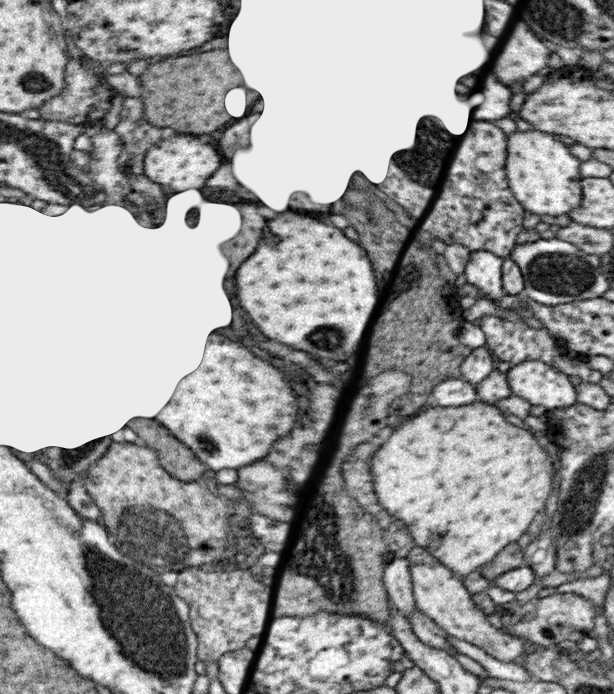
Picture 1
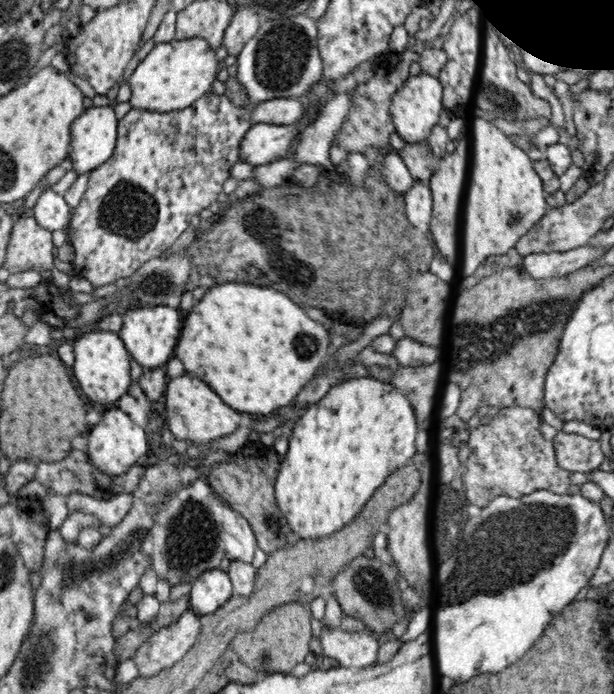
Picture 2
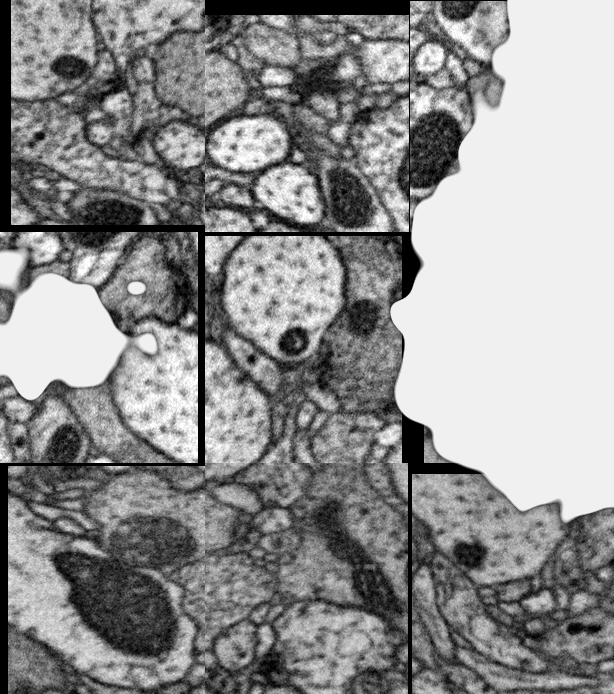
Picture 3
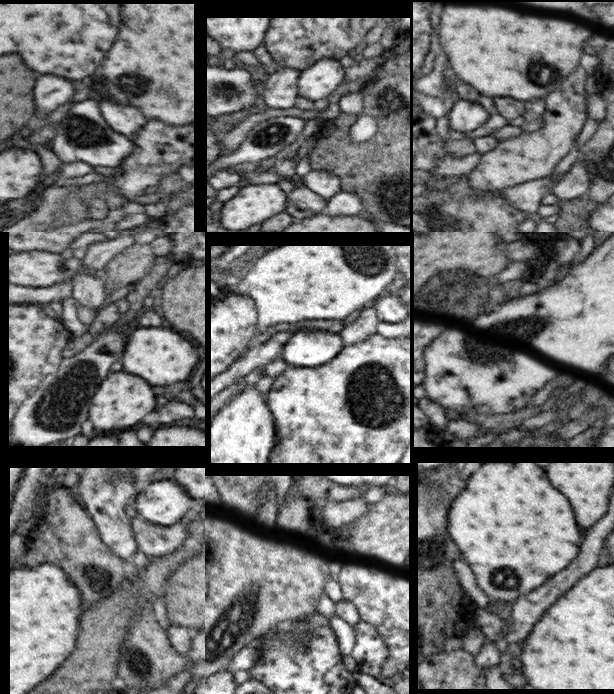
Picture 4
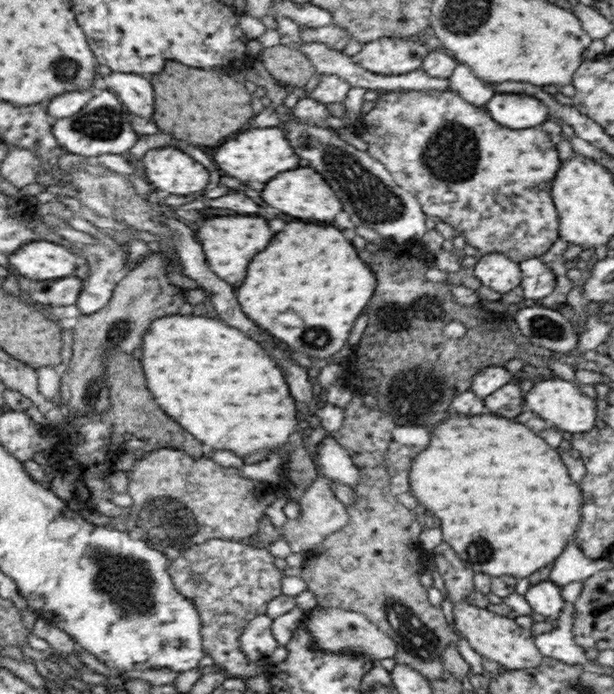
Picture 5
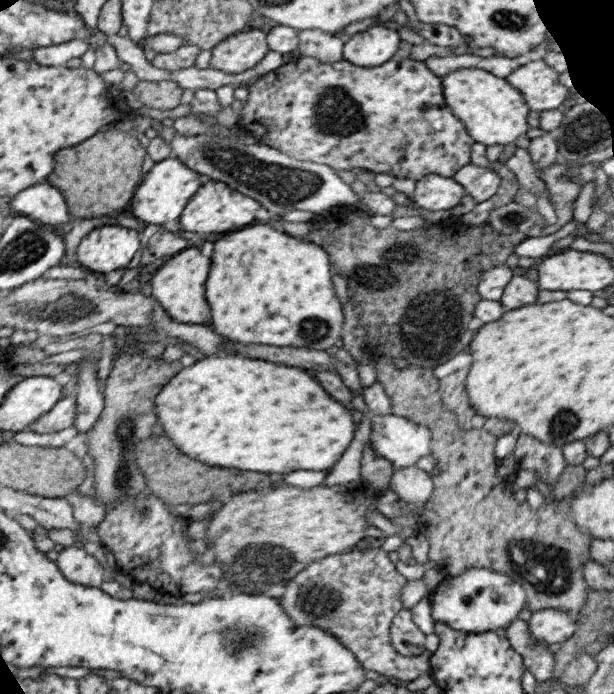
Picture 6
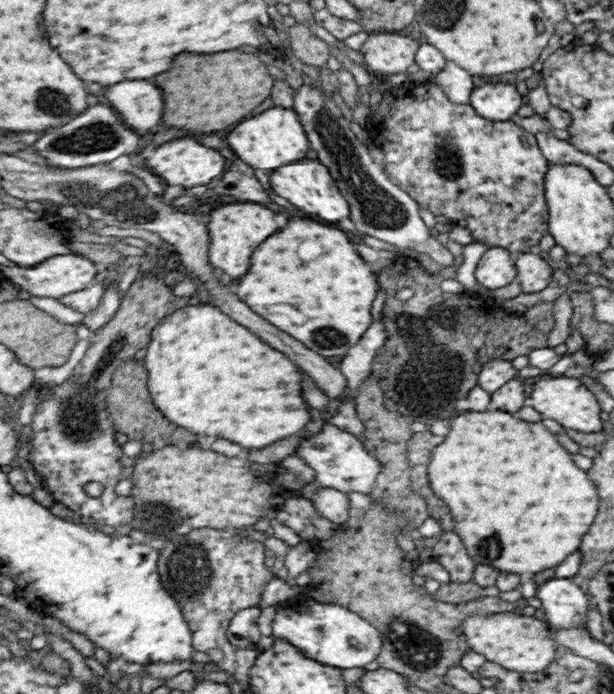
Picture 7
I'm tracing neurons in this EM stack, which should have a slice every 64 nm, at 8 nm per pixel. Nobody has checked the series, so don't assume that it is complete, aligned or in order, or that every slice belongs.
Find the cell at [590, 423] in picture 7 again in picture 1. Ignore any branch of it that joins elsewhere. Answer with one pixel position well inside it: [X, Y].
[542, 385]

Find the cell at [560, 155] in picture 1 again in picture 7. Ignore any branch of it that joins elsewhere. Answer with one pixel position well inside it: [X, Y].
[579, 212]

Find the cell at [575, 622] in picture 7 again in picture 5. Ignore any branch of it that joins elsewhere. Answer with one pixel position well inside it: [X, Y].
[546, 599]

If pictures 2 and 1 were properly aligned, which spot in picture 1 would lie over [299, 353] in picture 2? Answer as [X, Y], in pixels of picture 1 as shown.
[319, 334]

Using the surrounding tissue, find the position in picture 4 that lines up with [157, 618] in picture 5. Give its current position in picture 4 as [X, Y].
[467, 352]

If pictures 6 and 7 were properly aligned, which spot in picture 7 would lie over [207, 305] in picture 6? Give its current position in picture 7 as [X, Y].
[246, 262]

